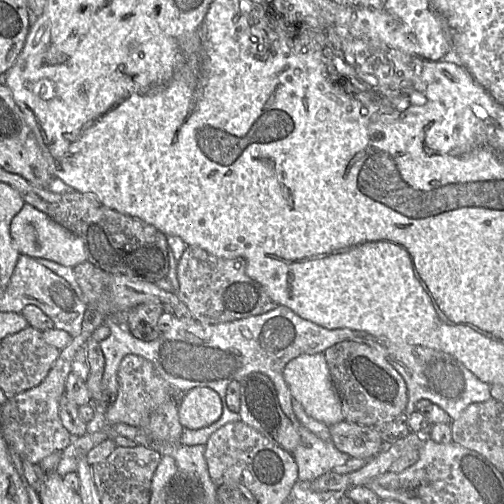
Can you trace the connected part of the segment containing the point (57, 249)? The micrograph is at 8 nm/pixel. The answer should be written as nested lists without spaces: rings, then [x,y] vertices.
[[[25,203],[10,224],[12,240],[21,254],[34,258],[44,258],[64,266],[75,267],[87,261],[83,240],[55,222],[44,212]]]

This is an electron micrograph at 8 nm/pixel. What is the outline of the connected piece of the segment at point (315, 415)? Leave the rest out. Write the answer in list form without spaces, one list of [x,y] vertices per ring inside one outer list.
[[[303,354],[287,363],[284,380],[294,400],[299,402],[311,418],[332,426],[344,420],[340,397],[332,383],[324,354]]]

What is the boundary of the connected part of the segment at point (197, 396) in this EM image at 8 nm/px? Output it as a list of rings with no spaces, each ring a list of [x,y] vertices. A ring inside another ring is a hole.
[[[195,387],[183,394],[179,402],[179,421],[190,430],[206,428],[222,415],[222,400],[209,388]]]

